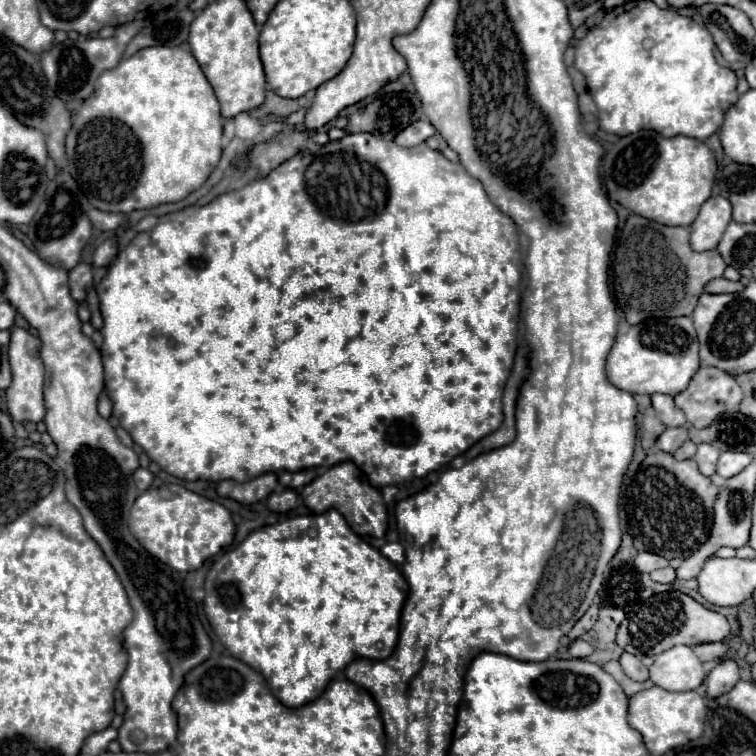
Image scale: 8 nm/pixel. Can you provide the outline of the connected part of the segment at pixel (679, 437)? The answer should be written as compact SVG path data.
M678 426L678 428L666 428L660 438L656 440L656 448L662 452L676 452L684 442L688 440L688 428Z

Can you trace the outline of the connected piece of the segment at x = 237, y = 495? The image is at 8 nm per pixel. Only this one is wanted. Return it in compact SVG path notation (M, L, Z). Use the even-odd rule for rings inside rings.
M266 472L254 480L248 482L234 482L234 480L222 480L218 482L218 494L234 498L242 504L254 504L266 498L278 484L278 476L274 472Z

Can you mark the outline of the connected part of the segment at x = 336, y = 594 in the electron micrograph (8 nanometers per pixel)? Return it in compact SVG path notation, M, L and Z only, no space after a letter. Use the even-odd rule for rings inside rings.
M328 510L324 514L294 516L290 520L258 528L236 548L226 550L220 558L216 558L206 576L204 610L228 652L254 670L260 670L282 704L298 708L316 700L336 672L344 670L352 660L384 660L392 656L398 642L400 612L406 592L408 584L400 568L354 534L338 510ZM228 590L238 592L238 600L230 600L230 596L224 598Z

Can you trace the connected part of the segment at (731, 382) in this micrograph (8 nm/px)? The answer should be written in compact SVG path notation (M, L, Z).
M702 366L690 380L688 388L674 396L676 406L686 414L686 420L694 428L706 428L710 426L722 412L738 410L738 404L742 400L742 388L738 386L736 378L728 372L722 372L712 366Z

